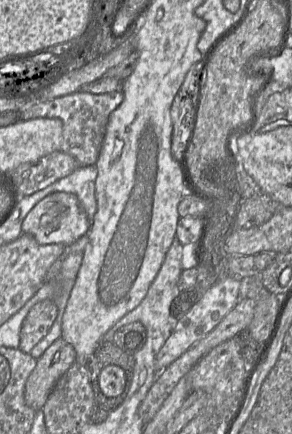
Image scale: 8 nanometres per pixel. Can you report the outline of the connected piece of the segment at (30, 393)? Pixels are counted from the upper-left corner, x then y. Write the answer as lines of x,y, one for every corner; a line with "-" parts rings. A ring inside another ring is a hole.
59,338
37,359
24,389
25,403
35,411
45,405
58,380
77,361
77,355
67,341

